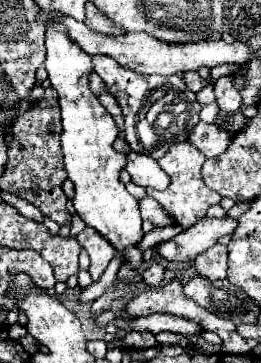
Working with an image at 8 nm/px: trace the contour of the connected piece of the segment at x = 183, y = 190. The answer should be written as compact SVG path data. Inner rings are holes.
M179 142L179 144L171 146L165 152L165 156L161 156L157 162L169 174L171 184L169 184L167 190L147 188L145 192L147 192L147 196L155 198L167 210L167 214L175 218L175 224L179 224L183 230L193 226L197 220L205 218L209 206L221 202L221 196L217 192L209 190L203 182L203 178L201 178L201 168L203 168L203 162L205 162L205 154L199 152L195 146L191 146L189 142Z

